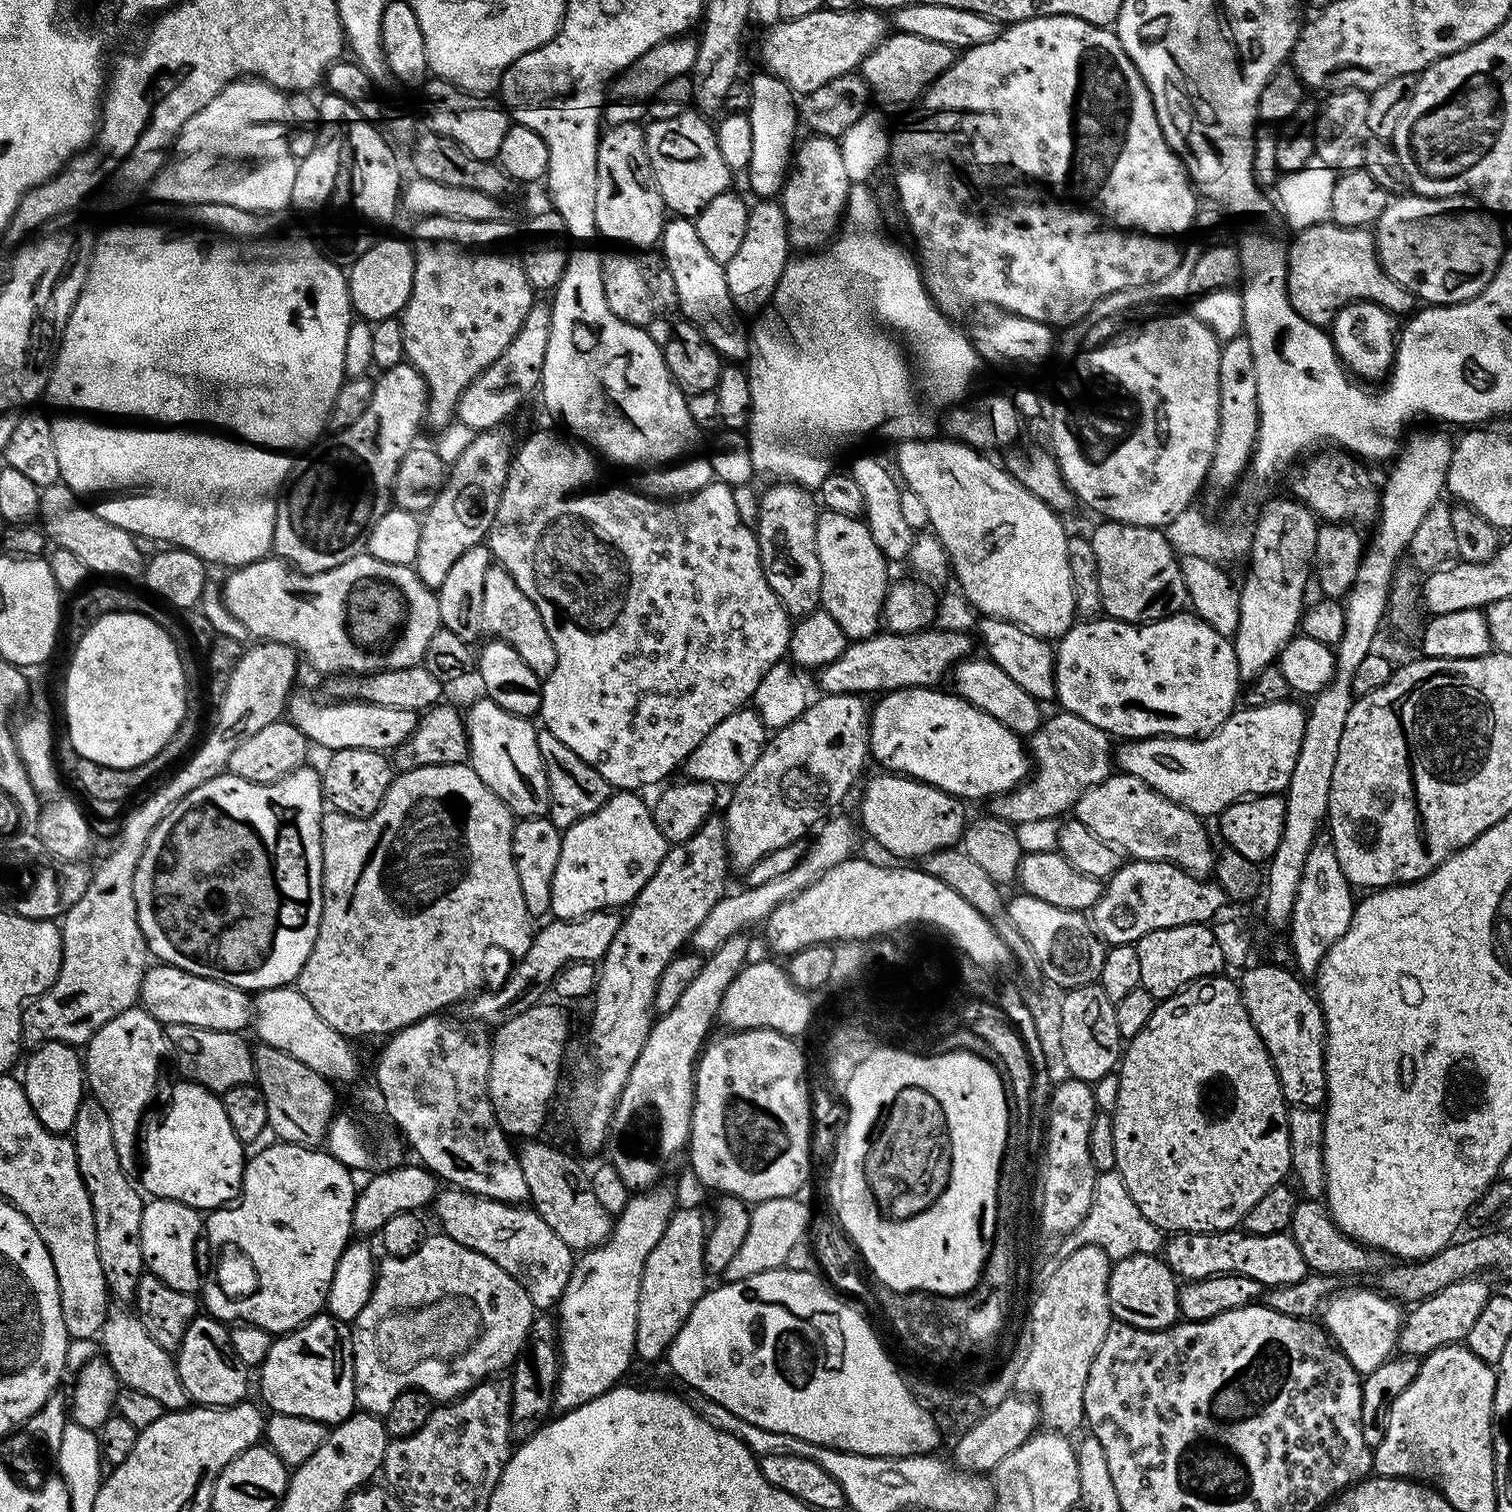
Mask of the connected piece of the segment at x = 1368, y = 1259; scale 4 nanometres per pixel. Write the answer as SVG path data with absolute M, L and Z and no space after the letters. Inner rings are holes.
M1301 1199L1292 1215L1290 1235L1302 1250L1302 1258L1313 1273L1321 1276L1352 1276L1355 1272L1375 1274L1388 1266L1387 1255L1375 1248L1366 1248L1356 1240L1351 1240L1328 1213L1327 1203L1320 1200Z

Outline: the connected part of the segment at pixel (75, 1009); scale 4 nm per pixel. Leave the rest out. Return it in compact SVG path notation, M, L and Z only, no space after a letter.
M262 640L253 645L253 648L245 647L244 653L239 656L232 671L228 673L228 685L223 696L219 697L220 709L216 712L216 721L213 722L208 737L197 746L196 753L192 757L189 755L175 769L177 772L173 780L166 781L153 796L146 797L125 818L124 825L120 828L120 841L117 842L116 849L100 865L95 865L90 886L86 886L86 894L82 894L82 898L78 898L78 902L74 902L74 906L70 906L63 913L64 920L62 919L60 924L62 938L60 973L50 987L25 1007L22 1018L24 1031L22 1040L25 1045L39 1046L50 1040L73 1046L87 1045L88 1039L98 1030L102 1030L102 1026L106 1026L110 1018L118 1018L122 1010L137 1007L142 978L150 966L148 943L142 934L142 926L138 926L138 910L134 902L134 874L146 850L146 842L150 842L150 834L154 834L158 822L162 822L165 814L179 800L186 798L190 790L198 790L198 786L210 782L215 776L225 775L230 754L234 754L234 750L238 750L238 746L242 746L242 742L250 738L250 734L262 730L262 726L270 726L270 722L281 719L285 715L289 699L294 692L292 683L296 680L296 660L298 661L295 647L273 640Z

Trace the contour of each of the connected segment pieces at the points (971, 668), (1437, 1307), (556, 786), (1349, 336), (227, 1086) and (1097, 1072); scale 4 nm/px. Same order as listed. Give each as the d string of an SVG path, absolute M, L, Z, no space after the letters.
M965 658L952 669L950 681L952 680L951 687L955 695L969 700L978 710L998 718L1002 726L1006 726L1021 738L1027 738L1033 732L1037 732L1042 723L1041 705L1038 701L1030 694L1026 694L1026 690L1022 690L1022 686L1018 686L1018 682L1014 682L1014 678L1006 674L1006 670L1002 670L1002 666L998 666L993 660L987 658L976 659Z
M1469 1278L1462 1282L1454 1282L1454 1286L1446 1286L1438 1294L1426 1298L1422 1303L1415 1305L1412 1312L1403 1317L1400 1326L1398 1348L1405 1356L1423 1358L1429 1352L1438 1350L1447 1344L1458 1344L1467 1341L1470 1326L1482 1314L1482 1306L1486 1306L1490 1289L1484 1278Z
M540 730L537 731L536 737L538 754L542 758L542 766L546 770L546 782L550 790L547 817L554 822L556 828L563 830L574 826L574 822L594 814L594 810L602 807L608 801L608 797L613 795L614 789L606 782L606 778L602 778L602 774L598 774L598 770L594 770L594 766L586 766L586 762L582 762L582 758L578 758L574 750L562 746L562 742L554 738L554 734Z
M1356 300L1338 310L1330 325L1330 335L1336 357L1343 362L1353 377L1364 382L1380 382L1391 373L1392 364L1396 361L1397 313L1369 300Z
M169 1024L166 1028L171 1051L176 1052L176 1064L185 1072L189 1081L209 1088L211 1092L223 1094L239 1084L247 1084L253 1079L256 1062L253 1049L248 1048L245 1038L238 1032L219 1032L198 1026Z
M1099 984L1084 985L1069 989L1062 1000L1062 1029L1060 1042L1069 1075L1075 1080L1095 1084L1104 1076L1111 1075L1122 1056L1122 1041L1118 1034L1118 1024L1115 1021L1115 1005L1106 997Z

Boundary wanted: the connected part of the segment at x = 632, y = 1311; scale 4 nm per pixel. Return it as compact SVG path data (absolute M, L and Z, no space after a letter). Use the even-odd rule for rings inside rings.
M665 1186L637 1191L629 1195L626 1206L615 1217L612 1233L597 1248L583 1253L573 1263L570 1282L558 1305L558 1347L560 1349L560 1373L556 1383L555 1407L560 1410L589 1404L594 1398L606 1394L621 1383L620 1375L631 1366L636 1356L636 1327L638 1326L638 1294L642 1286L642 1270L650 1250L662 1238L662 1230L670 1222L678 1201Z

